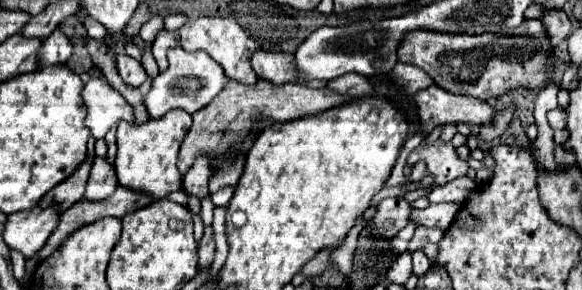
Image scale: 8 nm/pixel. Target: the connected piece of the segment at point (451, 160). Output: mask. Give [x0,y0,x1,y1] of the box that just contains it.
[407,140,469,186]

